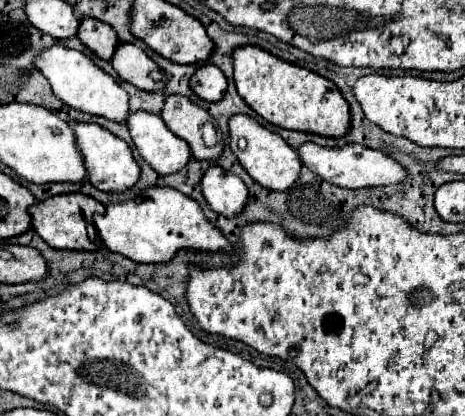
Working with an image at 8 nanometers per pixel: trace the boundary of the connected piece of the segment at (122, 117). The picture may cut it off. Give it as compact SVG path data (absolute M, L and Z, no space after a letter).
M56 44L52 48L46 48L42 56L36 58L36 68L48 78L50 86L54 88L54 94L66 106L92 116L102 116L118 124L128 124L128 116L130 116L128 92L110 74L98 68L86 54Z

